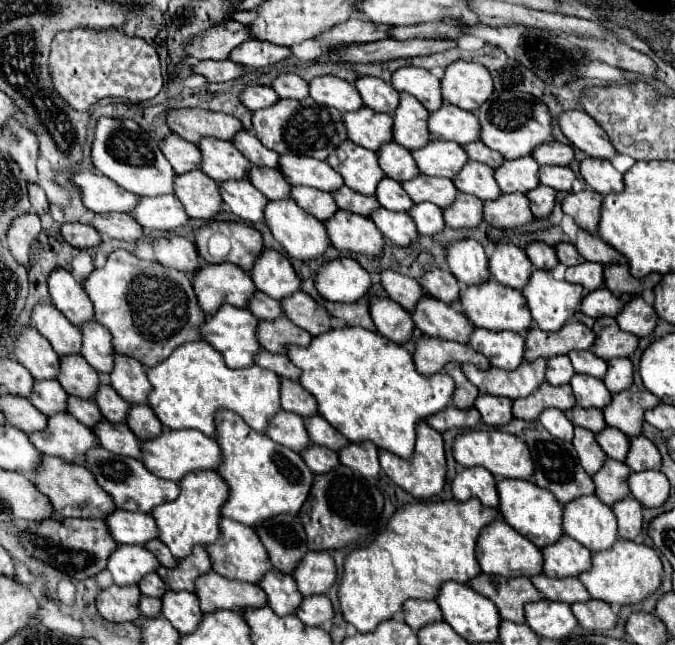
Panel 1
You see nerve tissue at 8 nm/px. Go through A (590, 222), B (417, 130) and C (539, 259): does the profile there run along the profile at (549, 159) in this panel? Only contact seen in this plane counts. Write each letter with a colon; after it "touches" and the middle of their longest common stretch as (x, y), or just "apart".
A: apart
B: apart
C: apart

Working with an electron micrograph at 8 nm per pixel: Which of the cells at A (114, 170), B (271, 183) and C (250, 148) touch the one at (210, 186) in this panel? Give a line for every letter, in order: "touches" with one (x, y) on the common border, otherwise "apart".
A: touches (174, 184)
B: apart
C: apart

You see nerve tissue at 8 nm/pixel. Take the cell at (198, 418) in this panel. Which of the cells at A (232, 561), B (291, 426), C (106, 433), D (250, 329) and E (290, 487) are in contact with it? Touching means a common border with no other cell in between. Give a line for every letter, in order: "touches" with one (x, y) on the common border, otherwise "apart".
A: apart
B: touches (272, 420)
C: apart
D: touches (224, 358)
E: touches (240, 417)

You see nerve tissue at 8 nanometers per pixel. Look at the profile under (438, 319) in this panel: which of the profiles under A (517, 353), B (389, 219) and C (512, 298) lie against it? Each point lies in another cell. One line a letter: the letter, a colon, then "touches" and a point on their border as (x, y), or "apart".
A: touches (470, 336)
B: apart
C: touches (467, 317)

